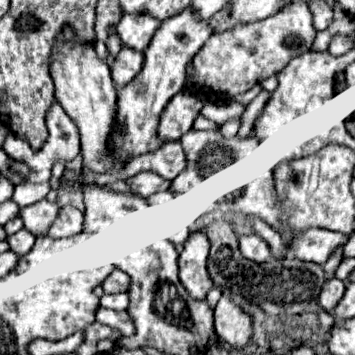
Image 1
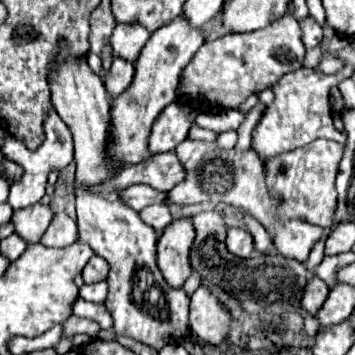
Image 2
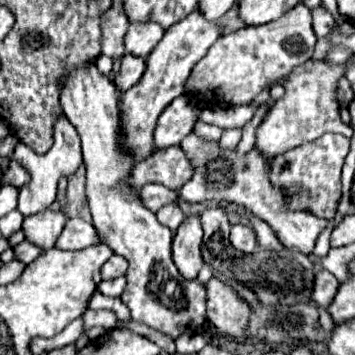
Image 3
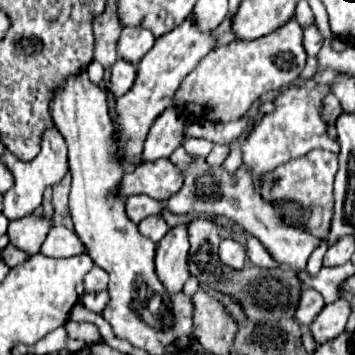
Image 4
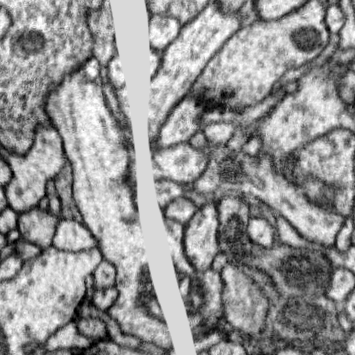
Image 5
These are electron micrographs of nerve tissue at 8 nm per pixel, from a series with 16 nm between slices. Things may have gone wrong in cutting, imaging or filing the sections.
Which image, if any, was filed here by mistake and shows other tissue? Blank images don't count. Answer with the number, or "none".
none

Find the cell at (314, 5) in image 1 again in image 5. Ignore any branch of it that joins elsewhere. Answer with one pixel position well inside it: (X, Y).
(336, 18)

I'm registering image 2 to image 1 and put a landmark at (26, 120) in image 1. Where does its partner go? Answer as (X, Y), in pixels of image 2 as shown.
(23, 123)

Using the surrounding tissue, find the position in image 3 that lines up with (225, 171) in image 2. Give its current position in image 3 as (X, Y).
(227, 169)

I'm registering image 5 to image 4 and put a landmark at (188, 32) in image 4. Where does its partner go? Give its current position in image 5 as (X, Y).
(210, 18)

